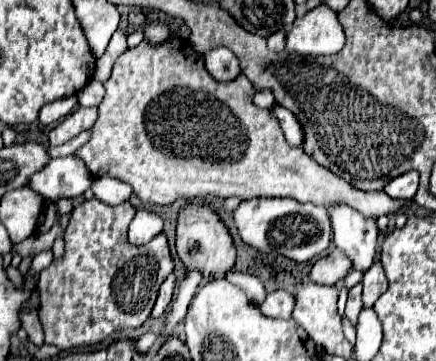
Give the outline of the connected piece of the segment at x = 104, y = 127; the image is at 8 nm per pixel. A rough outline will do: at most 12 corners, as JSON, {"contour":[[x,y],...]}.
{"contour":[[189,42],[123,52],[93,176],[143,204],[293,198],[365,218],[363,192],[291,148],[241,72]]}

